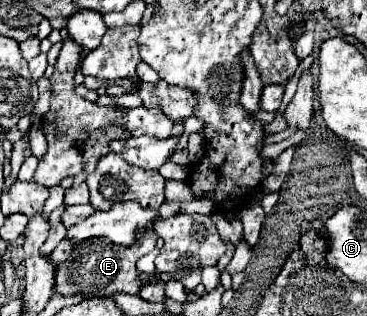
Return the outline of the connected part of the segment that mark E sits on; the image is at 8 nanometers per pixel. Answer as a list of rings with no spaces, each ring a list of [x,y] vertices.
[[[94,238],[84,246],[76,246],[72,250],[72,258],[60,264],[56,270],[56,286],[58,294],[84,294],[84,296],[110,296],[114,292],[138,294],[144,286],[140,282],[136,262],[156,248],[156,240],[138,240],[132,246],[116,246],[106,238]]]

